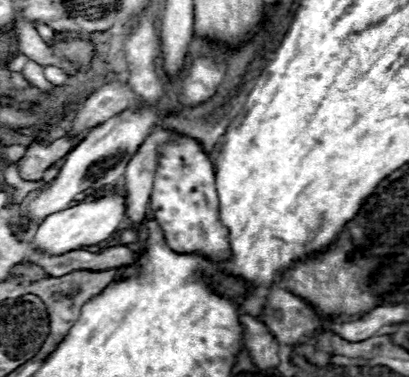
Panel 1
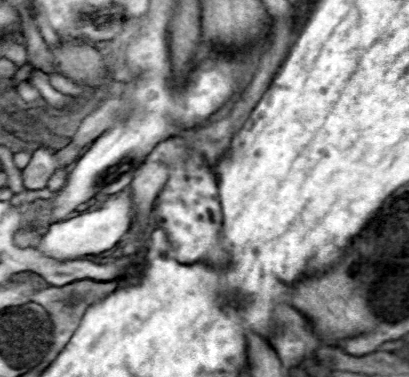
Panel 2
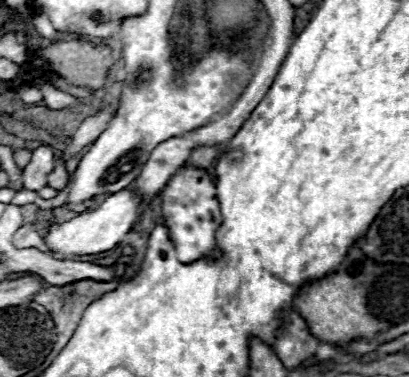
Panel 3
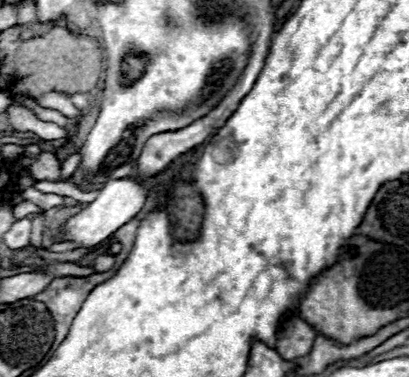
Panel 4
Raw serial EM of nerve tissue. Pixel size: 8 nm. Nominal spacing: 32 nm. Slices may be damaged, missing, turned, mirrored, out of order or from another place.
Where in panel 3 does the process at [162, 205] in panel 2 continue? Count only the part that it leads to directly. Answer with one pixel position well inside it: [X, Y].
[189, 207]

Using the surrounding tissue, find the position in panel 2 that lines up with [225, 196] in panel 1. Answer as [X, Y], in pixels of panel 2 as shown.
[229, 208]

